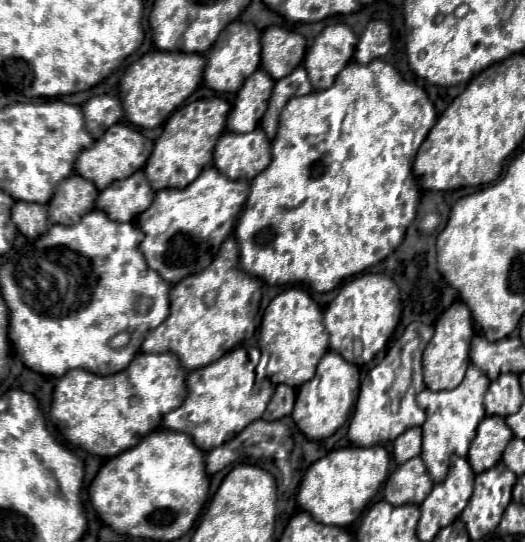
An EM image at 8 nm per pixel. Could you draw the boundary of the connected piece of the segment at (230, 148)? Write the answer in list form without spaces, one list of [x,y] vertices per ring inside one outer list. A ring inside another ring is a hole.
[[[256,127],[250,133],[224,133],[214,149],[214,165],[230,179],[252,181],[270,165],[270,141]]]

